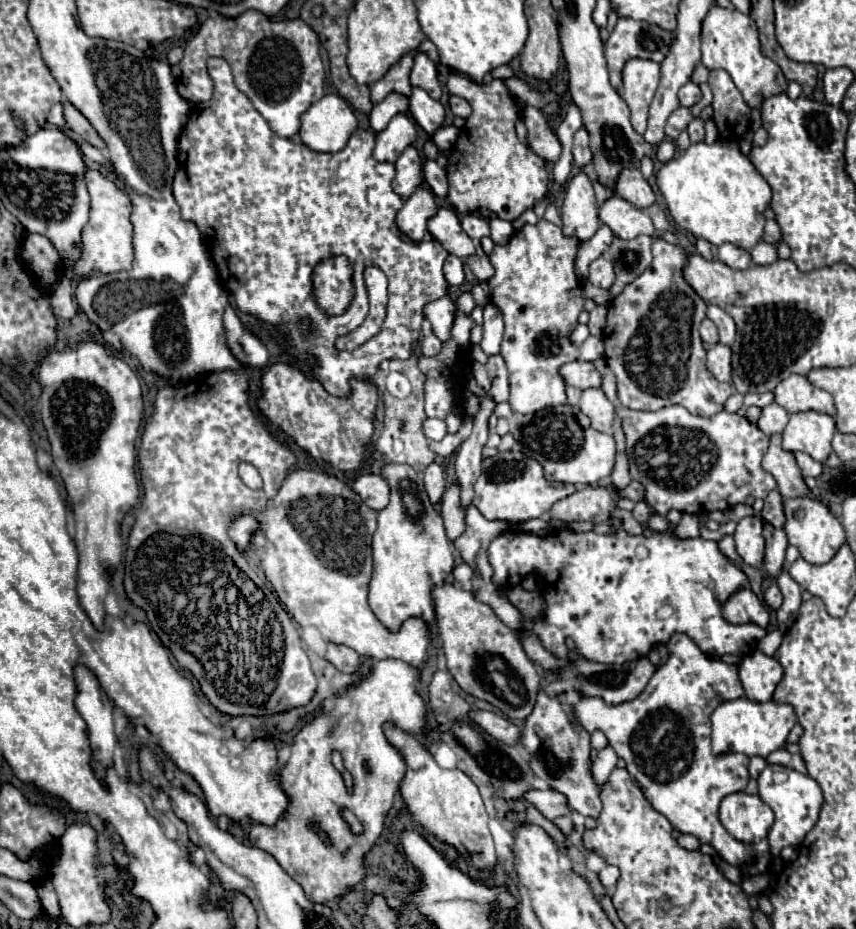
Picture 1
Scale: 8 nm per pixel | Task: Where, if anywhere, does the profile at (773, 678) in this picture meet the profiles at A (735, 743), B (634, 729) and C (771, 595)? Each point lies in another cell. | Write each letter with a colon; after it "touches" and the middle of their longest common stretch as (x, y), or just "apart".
A: touches (757, 700)
B: touches (740, 680)
C: apart

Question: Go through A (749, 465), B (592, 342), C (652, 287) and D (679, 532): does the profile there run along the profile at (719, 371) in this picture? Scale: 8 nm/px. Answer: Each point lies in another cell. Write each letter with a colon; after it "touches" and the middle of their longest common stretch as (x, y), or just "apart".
A: apart
B: apart
C: touches (711, 371)
D: apart

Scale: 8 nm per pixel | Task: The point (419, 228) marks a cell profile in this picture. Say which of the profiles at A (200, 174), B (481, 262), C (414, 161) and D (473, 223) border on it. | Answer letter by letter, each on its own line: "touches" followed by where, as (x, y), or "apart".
A: touches (402, 232)
B: apart
C: touches (411, 193)
D: apart

